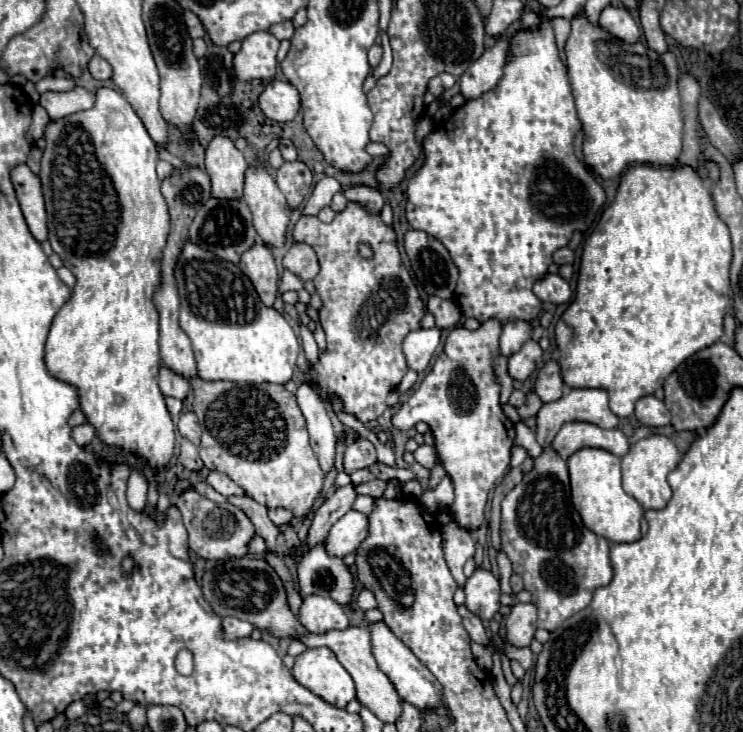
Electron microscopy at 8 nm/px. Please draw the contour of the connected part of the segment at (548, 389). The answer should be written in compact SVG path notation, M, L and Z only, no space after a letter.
M550 360L542 366L542 370L536 376L536 394L540 396L542 402L554 402L562 396L564 392L564 380L560 376L560 366L558 362Z

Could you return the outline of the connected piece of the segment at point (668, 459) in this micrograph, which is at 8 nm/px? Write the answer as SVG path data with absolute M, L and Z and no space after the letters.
M654 434L654 436L648 436L644 440L638 440L636 444L632 444L630 452L622 458L624 492L630 494L632 498L636 498L644 510L664 508L668 504L668 500L672 498L672 490L666 482L666 476L668 476L668 472L672 472L678 466L680 460L682 460L682 456L680 456L678 448L666 436Z

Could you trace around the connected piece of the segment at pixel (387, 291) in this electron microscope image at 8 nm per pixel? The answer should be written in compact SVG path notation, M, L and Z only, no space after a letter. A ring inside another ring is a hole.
M350 202L346 210L336 214L330 224L320 222L316 216L302 216L294 224L292 238L294 242L310 244L320 260L320 272L312 282L322 298L320 324L326 332L326 350L318 356L318 362L308 368L308 376L322 400L330 402L330 398L338 398L344 412L368 424L382 416L382 412L386 410L386 396L400 384L402 376L408 372L406 356L402 352L402 340L408 332L420 328L420 318L424 316L424 306L418 290L408 270L402 266L396 246L396 234L380 220L380 216L370 216L366 208ZM358 242L368 242L372 246L372 260L364 260L358 254Z

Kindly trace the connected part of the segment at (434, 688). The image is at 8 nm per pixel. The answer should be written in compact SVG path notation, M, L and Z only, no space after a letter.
M374 622L368 626L368 630L372 636L372 654L378 662L378 668L390 678L400 698L404 698L406 702L412 702L420 712L424 708L432 708L440 714L446 714L444 702L442 702L442 686L440 682L436 682L432 672L426 666L422 666L422 662L392 634L392 630L384 622Z

